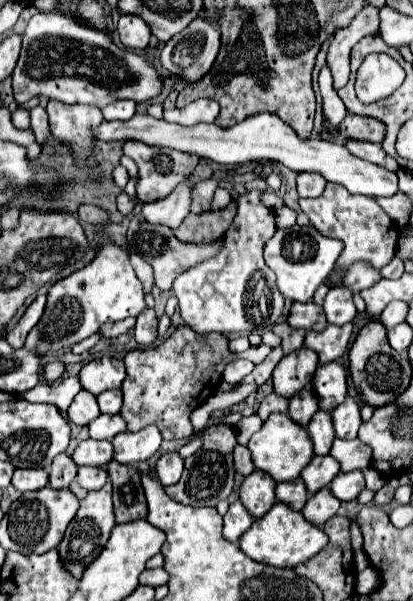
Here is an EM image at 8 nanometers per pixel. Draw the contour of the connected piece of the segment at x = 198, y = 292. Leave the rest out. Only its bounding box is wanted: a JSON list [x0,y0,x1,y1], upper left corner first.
[172,189,284,333]

